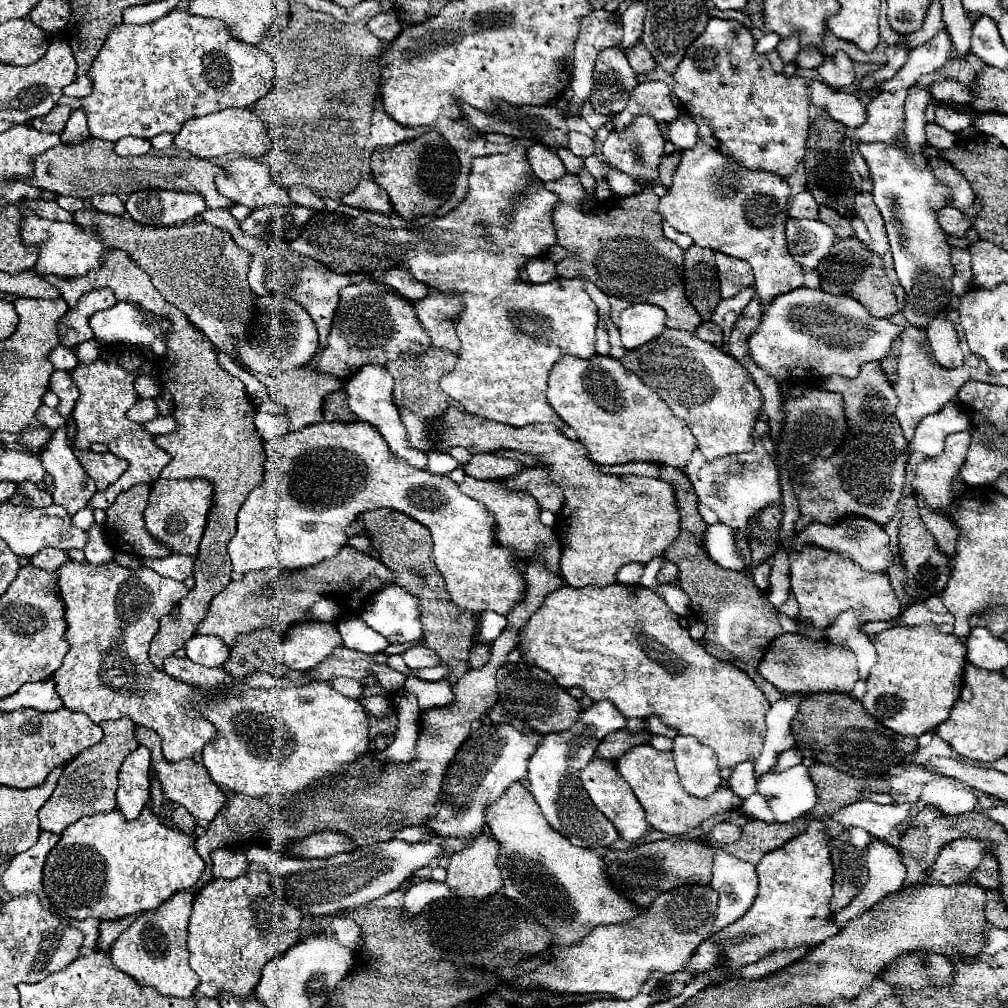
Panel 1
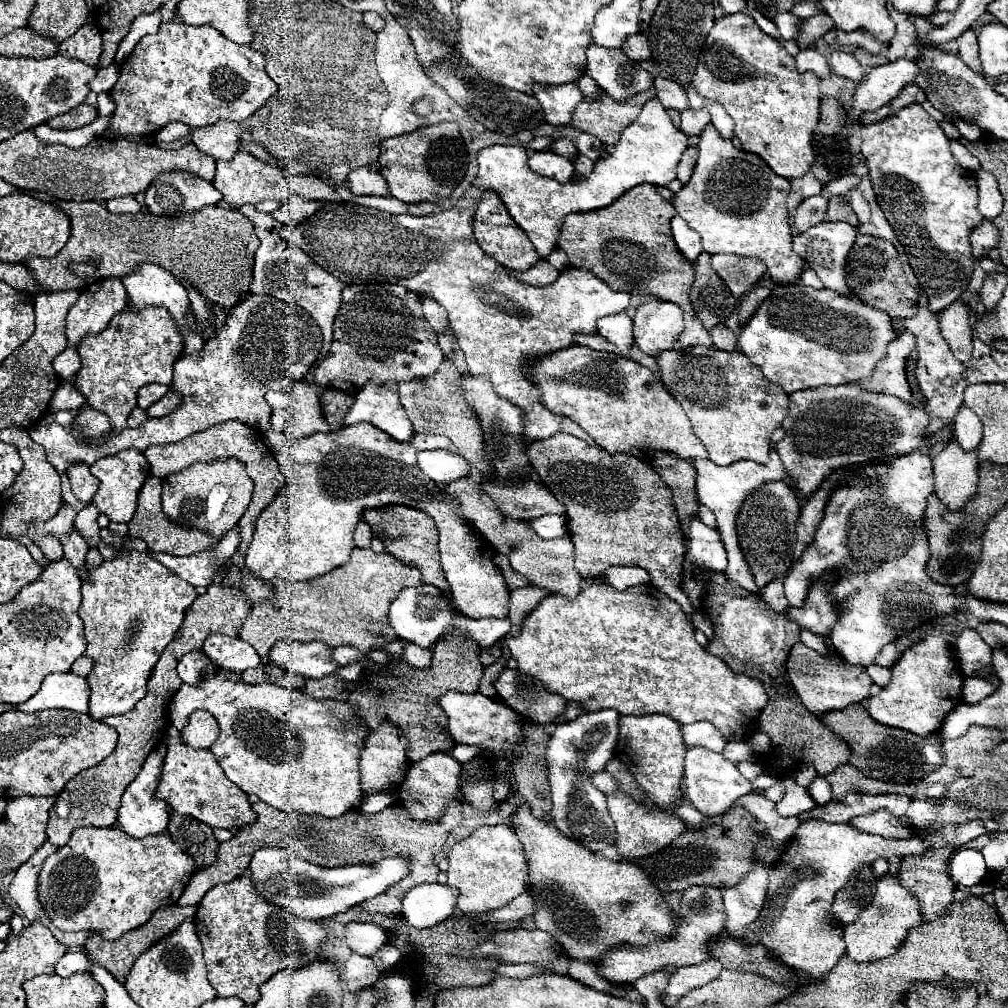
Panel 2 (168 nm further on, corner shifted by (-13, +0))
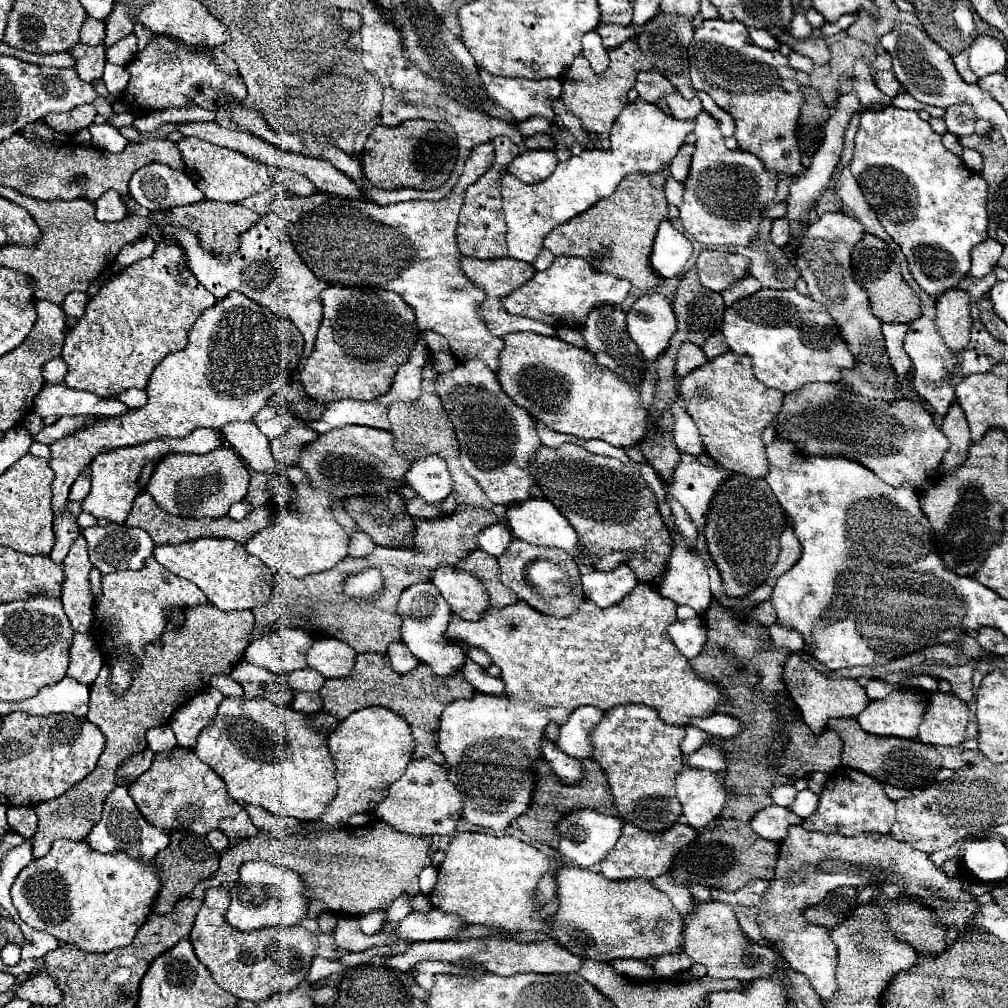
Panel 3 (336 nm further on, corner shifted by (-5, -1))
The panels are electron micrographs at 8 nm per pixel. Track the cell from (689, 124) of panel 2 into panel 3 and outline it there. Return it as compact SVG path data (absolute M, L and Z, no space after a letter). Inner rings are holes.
M677 91L671 93L671 95L667 97L667 105L669 105L673 117L679 119L679 121L693 121L693 119L697 117L697 113L703 111L699 99L691 99L691 101L687 101L687 99L683 99Z

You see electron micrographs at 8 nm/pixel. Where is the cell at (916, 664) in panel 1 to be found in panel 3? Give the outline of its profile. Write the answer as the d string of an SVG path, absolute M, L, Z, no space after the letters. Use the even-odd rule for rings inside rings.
M901 689L889 693L885 699L869 701L859 713L859 725L873 735L915 739L921 725L921 713L929 705L931 693L925 689Z

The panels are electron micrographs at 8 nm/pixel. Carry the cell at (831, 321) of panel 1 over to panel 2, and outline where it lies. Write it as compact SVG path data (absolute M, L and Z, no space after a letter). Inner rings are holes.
M787 284L775 286L755 310L755 314L749 318L749 322L741 326L739 348L755 366L761 368L769 382L779 384L787 394L793 394L805 388L817 388L825 384L839 386L869 378L875 364L885 356L885 348L893 340L893 334L895 330L891 318L885 312L863 304L855 296L845 298L829 290Z

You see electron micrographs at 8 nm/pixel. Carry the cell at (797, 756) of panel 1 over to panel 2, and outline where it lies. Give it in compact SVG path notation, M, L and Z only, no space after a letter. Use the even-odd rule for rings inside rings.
M687 748L687 756L685 756L685 796L693 802L693 806L707 820L729 812L733 808L733 804L737 802L737 798L751 794L757 788L765 790L780 780L777 776L763 772L753 782L749 782L739 774L737 766L731 764L729 760L725 760L721 754L705 752L703 748Z

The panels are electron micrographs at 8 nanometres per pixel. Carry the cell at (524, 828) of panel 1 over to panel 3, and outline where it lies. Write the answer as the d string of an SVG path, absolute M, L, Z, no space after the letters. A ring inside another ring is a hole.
M559 865L555 869L557 881L557 899L559 909L551 917L553 939L563 945L569 953L581 959L593 959L601 963L609 963L615 959L649 959L665 953L675 953L683 945L683 917L677 913L673 903L665 893L655 889L647 879L625 879L625 881L609 881L601 873L591 873L589 869L581 869L575 865Z

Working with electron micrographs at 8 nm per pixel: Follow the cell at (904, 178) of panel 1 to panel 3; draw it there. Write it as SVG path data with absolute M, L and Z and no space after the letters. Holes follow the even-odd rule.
M885 107L885 109L879 109L879 111L863 111L861 113L861 123L859 123L859 131L857 131L857 137L855 137L855 153L853 153L853 161L851 161L851 173L853 177L857 179L857 183L861 185L861 191L867 199L867 203L873 207L873 211L877 213L883 229L893 237L893 241L901 247L903 255L907 257L907 263L909 263L909 271L913 275L913 279L919 283L919 287L929 295L929 297L937 297L939 293L945 293L949 289L957 289L959 281L969 273L969 267L971 267L971 257L969 257L969 251L973 245L981 243L987 239L987 223L989 223L989 217L987 217L987 183L985 179L979 175L979 173L973 173L969 171L961 157L953 155L951 151L947 151L941 143L941 135L937 135L931 125L927 121L923 121L917 111L905 111L905 109L895 109L895 107Z

